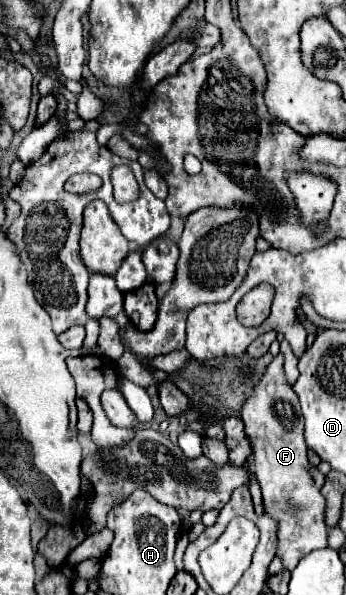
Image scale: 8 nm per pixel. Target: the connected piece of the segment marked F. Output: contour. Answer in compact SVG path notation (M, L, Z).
M281 353L275 355L255 385L255 393L243 405L241 419L253 443L253 469L263 491L265 511L277 523L277 557L283 561L285 571L293 571L301 557L327 545L327 525L325 497L321 495L323 475L309 469L301 407L295 391L285 381Z

